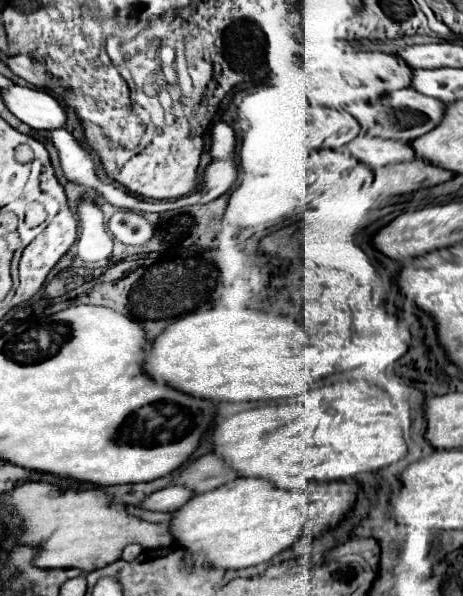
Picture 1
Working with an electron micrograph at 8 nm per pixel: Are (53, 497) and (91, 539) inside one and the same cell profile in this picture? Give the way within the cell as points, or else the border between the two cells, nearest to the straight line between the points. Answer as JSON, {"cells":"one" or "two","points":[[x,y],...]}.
{"cells":"one","points":[[72,517]]}

